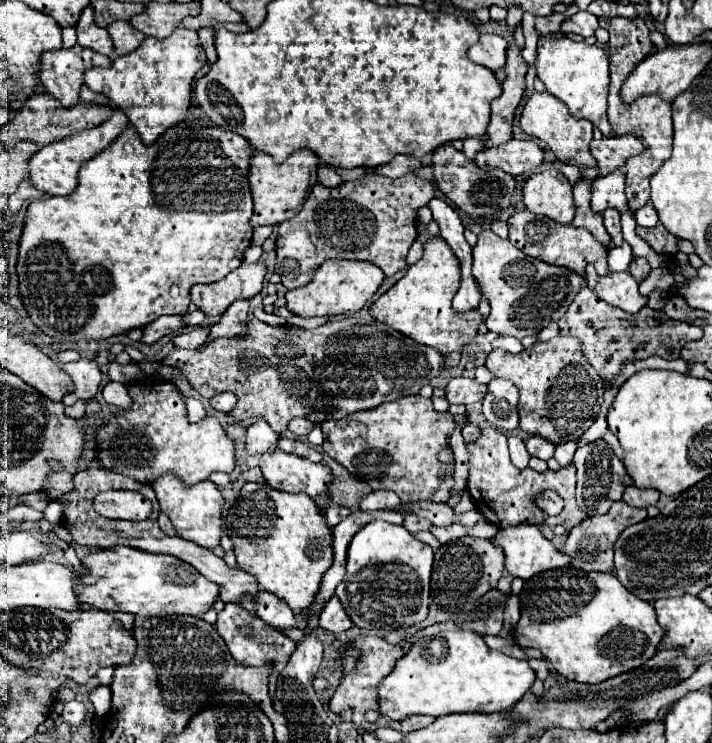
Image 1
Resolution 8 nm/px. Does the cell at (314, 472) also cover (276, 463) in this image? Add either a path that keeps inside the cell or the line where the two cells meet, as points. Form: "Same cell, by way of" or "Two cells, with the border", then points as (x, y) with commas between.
Same cell, by way of (276, 461)

